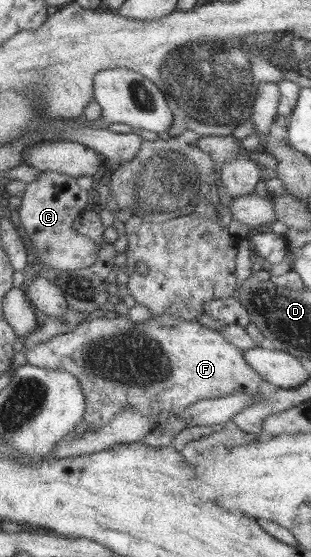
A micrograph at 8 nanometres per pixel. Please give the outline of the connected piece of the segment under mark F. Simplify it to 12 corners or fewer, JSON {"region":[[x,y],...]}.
{"region":[[95,317],[19,359],[65,370],[87,433],[266,382],[217,330]]}

